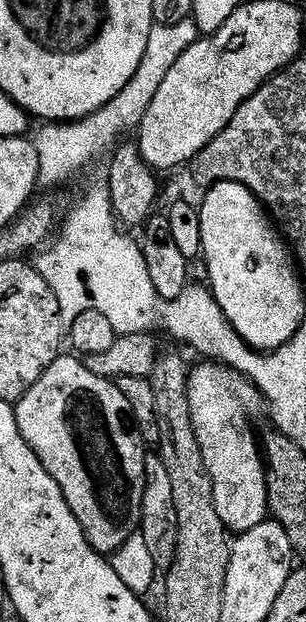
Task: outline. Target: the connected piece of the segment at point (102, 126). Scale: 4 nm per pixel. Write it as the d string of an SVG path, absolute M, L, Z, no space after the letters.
M193 17L180 20L180 24L154 25L148 36L144 60L140 60L140 68L136 68L136 76L132 76L129 84L115 98L108 100L104 108L92 112L86 118L78 119L77 122L43 125L38 138L33 139L36 152L40 156L39 183L43 187L62 186L65 182L72 181L85 166L92 165L102 153L105 155L113 151L125 130L133 131L141 126L142 118L148 112L148 104L152 104L160 84L164 84L164 79L167 78L168 72L172 72L176 60L180 60L180 56L184 56L184 52L188 52L188 48L192 48L192 44L198 41L199 37L200 33Z

